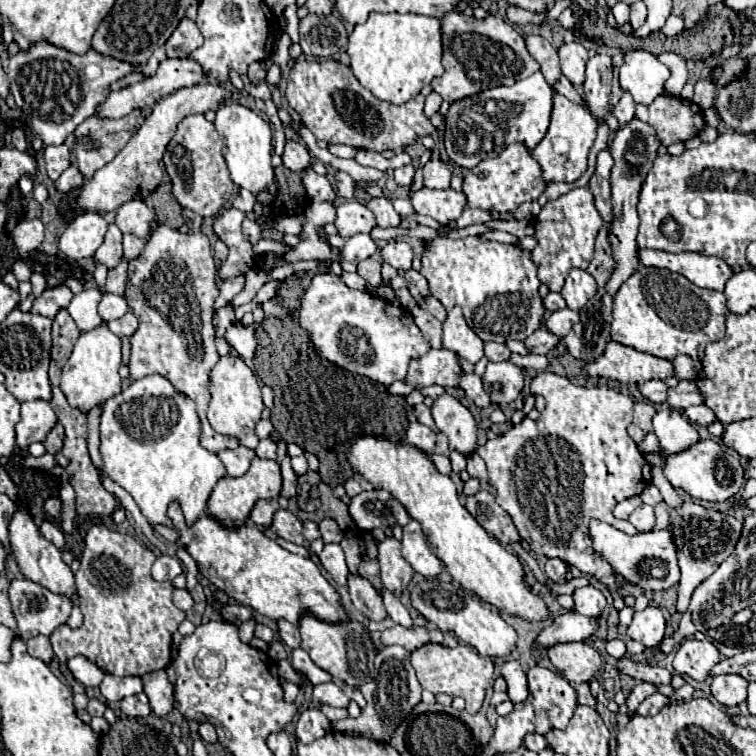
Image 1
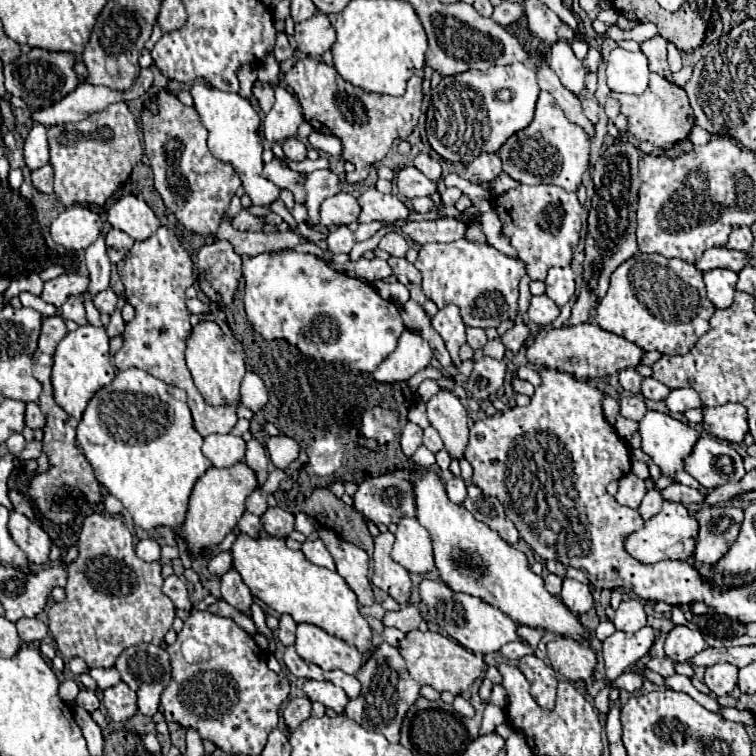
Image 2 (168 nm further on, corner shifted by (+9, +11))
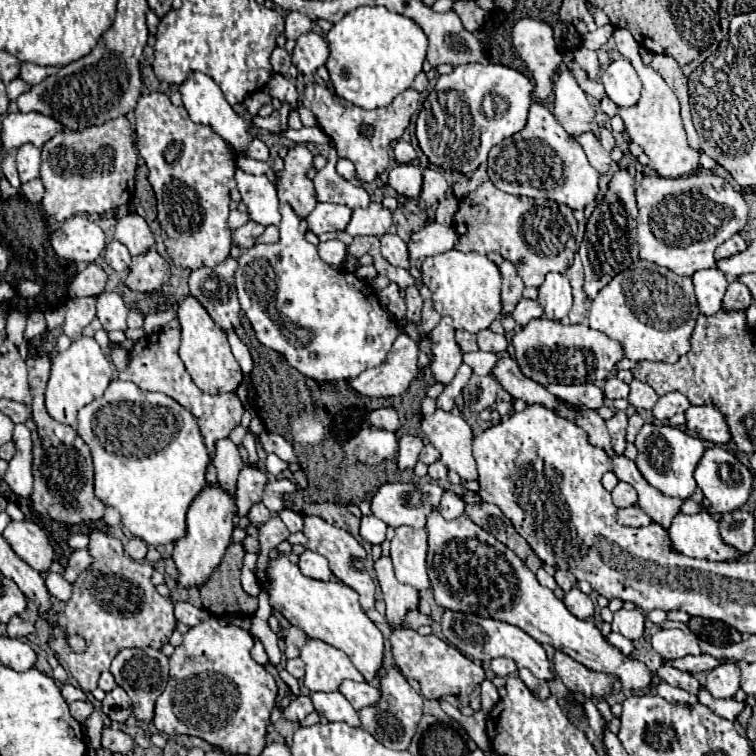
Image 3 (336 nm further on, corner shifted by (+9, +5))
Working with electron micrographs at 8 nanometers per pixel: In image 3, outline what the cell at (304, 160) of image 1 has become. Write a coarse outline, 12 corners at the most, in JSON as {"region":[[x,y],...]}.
{"region":[[294,146],[284,158],[280,202],[306,218],[316,202],[306,178],[312,154]]}

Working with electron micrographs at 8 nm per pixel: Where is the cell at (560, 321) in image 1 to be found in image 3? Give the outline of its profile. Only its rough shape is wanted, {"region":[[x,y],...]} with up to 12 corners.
{"region":[[522,298],[514,308],[518,326],[542,318],[544,310],[536,300]]}

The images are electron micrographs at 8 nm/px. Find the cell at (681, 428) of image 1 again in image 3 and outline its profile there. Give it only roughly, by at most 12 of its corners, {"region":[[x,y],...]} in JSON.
{"region":[[644,424],[638,470],[666,496],[692,496],[704,444]]}

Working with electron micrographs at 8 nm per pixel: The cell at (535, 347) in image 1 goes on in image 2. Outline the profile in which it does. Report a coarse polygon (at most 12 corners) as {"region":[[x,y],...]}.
{"region":[[516,322],[506,334],[494,336],[494,328],[486,330],[488,340],[500,338],[500,342],[518,352],[530,328],[524,322]]}

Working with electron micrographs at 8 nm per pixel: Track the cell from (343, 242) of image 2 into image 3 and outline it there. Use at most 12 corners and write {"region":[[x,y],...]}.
{"region":[[342,240],[318,244],[326,264],[340,266],[348,254]]}

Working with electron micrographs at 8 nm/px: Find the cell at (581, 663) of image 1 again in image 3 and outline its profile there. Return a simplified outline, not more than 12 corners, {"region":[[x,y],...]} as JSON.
{"region":[[560,650],[552,664],[568,690],[610,696],[612,676]]}

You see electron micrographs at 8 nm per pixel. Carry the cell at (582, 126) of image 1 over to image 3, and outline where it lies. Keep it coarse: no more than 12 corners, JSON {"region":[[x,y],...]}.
{"region":[[550,106],[490,150],[502,192],[578,210],[600,174]]}

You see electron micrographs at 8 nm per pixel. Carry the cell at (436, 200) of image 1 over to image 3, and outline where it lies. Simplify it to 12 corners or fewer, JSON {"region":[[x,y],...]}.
{"region":[[412,164],[390,170],[388,184],[412,200],[422,192],[422,170]]}

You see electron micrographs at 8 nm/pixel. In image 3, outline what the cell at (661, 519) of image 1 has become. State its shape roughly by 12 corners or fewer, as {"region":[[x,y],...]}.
{"region":[[640,508],[618,510],[624,526],[648,526],[652,518]]}

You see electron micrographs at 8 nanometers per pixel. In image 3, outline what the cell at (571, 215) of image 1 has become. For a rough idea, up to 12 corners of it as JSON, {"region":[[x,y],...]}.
{"region":[[484,182],[454,214],[458,250],[500,252],[526,286],[576,252],[566,204]]}

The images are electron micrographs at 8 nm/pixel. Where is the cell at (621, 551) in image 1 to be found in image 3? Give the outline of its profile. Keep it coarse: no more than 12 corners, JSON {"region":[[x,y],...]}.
{"region":[[678,512],[670,550],[690,558],[734,560],[708,514]]}

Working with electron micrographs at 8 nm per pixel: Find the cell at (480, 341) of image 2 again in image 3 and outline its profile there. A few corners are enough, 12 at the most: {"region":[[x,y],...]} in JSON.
{"region":[[456,332],[456,342],[464,352],[478,352],[476,334]]}

